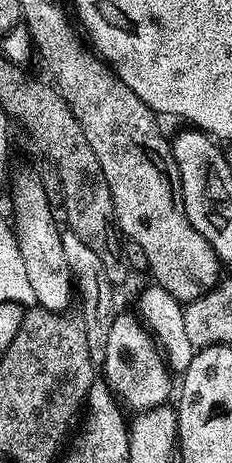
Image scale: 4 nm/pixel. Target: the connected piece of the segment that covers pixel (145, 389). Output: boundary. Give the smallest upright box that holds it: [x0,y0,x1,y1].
[101,315,174,412]

